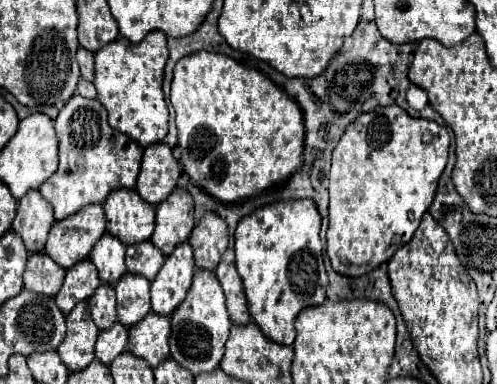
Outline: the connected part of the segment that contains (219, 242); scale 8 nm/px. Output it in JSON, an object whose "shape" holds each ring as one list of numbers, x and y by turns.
{"shape":[[205,214,193,228,189,244,195,254,195,266,215,270,229,244,227,222,217,214]]}

